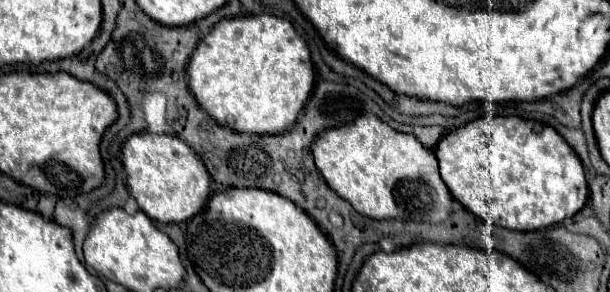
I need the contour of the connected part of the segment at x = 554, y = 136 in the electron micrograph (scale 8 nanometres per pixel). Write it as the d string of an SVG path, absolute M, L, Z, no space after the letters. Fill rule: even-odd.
M482 117L467 123L465 127L449 131L435 149L439 161L441 179L449 187L451 195L471 213L485 221L515 229L535 231L565 219L571 219L587 201L589 189L585 171L575 151L563 141L563 137L549 125L521 117Z

